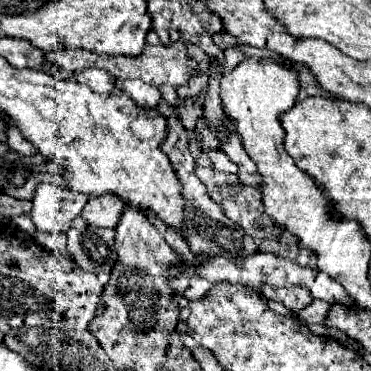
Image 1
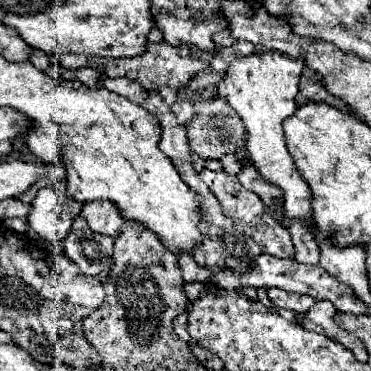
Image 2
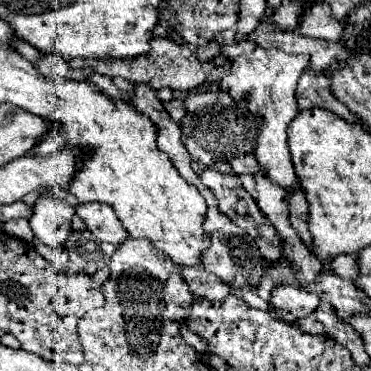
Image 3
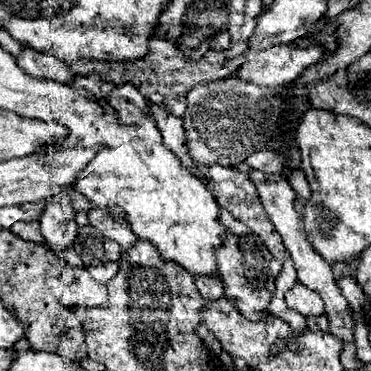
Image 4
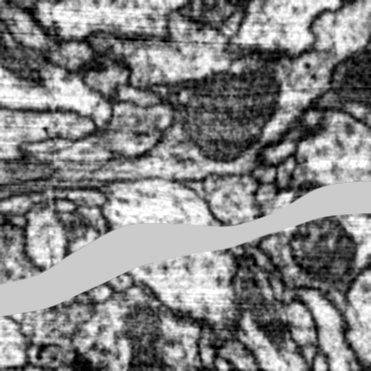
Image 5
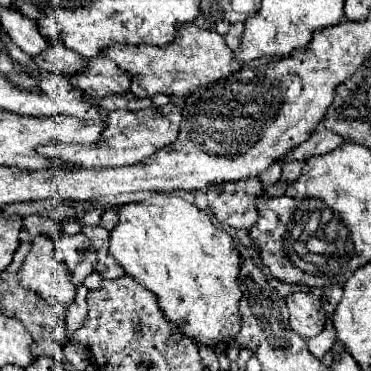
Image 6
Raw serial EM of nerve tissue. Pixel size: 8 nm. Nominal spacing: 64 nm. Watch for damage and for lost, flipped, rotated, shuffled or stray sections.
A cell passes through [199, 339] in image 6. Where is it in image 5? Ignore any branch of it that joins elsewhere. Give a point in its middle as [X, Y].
[164, 218]

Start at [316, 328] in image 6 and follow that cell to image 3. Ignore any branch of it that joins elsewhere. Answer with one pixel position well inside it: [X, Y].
[300, 304]

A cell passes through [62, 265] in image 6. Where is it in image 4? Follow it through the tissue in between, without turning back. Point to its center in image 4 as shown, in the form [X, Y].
[59, 228]

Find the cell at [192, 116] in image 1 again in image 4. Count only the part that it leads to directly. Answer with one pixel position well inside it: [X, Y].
[178, 103]

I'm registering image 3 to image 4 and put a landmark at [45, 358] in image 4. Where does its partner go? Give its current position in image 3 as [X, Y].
[38, 363]

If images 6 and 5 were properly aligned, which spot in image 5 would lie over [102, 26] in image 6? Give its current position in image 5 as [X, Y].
[99, 12]

